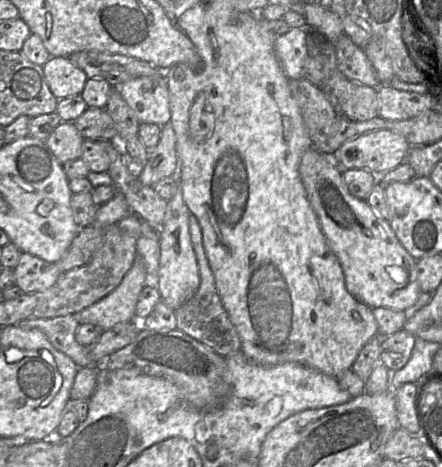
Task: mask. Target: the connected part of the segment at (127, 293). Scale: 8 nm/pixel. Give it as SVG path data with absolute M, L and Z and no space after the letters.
M137 255L131 268L111 293L73 315L79 324L92 324L103 331L118 323L136 320L136 304L147 283L145 262Z

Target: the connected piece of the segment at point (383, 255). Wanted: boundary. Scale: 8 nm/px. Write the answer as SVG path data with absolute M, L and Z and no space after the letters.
M314 147L308 149L301 158L299 171L320 227L331 250L340 261L347 291L370 308L385 307L405 312L412 308L421 294L417 278L417 260L400 243L388 221L381 218L366 200L350 194L342 178L342 169L328 154L323 154Z

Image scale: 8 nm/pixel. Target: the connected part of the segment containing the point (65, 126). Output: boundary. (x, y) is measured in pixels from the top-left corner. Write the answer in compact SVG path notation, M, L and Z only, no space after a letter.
M62 121L45 140L45 144L56 159L64 164L81 157L84 141L73 122Z

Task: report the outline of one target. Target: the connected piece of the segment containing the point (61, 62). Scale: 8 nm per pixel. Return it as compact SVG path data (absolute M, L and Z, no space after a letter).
M50 57L43 65L46 82L57 99L81 95L88 79L69 57Z

